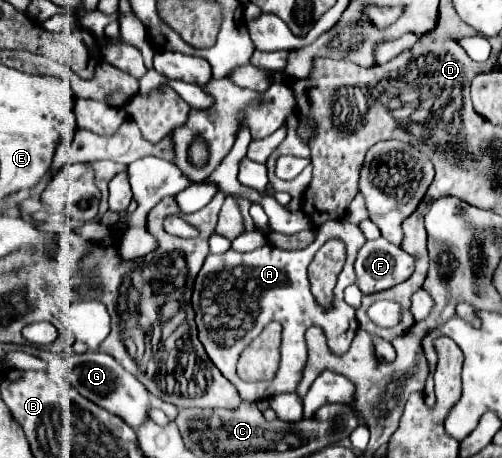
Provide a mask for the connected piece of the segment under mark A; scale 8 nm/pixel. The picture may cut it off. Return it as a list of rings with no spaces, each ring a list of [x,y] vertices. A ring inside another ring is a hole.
[[[329,220],[321,228],[317,228],[315,240],[303,250],[281,250],[273,244],[265,244],[253,252],[235,252],[229,250],[225,254],[209,254],[205,264],[195,280],[193,288],[193,310],[195,310],[195,324],[199,330],[199,340],[211,358],[211,362],[221,370],[221,374],[237,386],[241,400],[263,400],[271,398],[281,392],[295,392],[295,386],[301,378],[301,370],[307,360],[305,348],[305,330],[309,326],[321,326],[327,344],[335,354],[343,354],[355,332],[357,332],[357,318],[355,308],[343,300],[343,290],[355,282],[355,256],[357,250],[365,244],[358,225],[349,224],[345,220]],[[331,238],[337,238],[347,248],[347,264],[338,276],[338,281],[333,292],[333,304],[329,308],[321,306],[315,296],[311,294],[307,266],[311,264],[315,252]],[[249,286],[249,290],[247,290]],[[269,322],[281,322],[281,366],[277,376],[269,382],[243,382],[237,372],[237,354],[255,338]],[[231,348],[231,352],[229,352]]]

